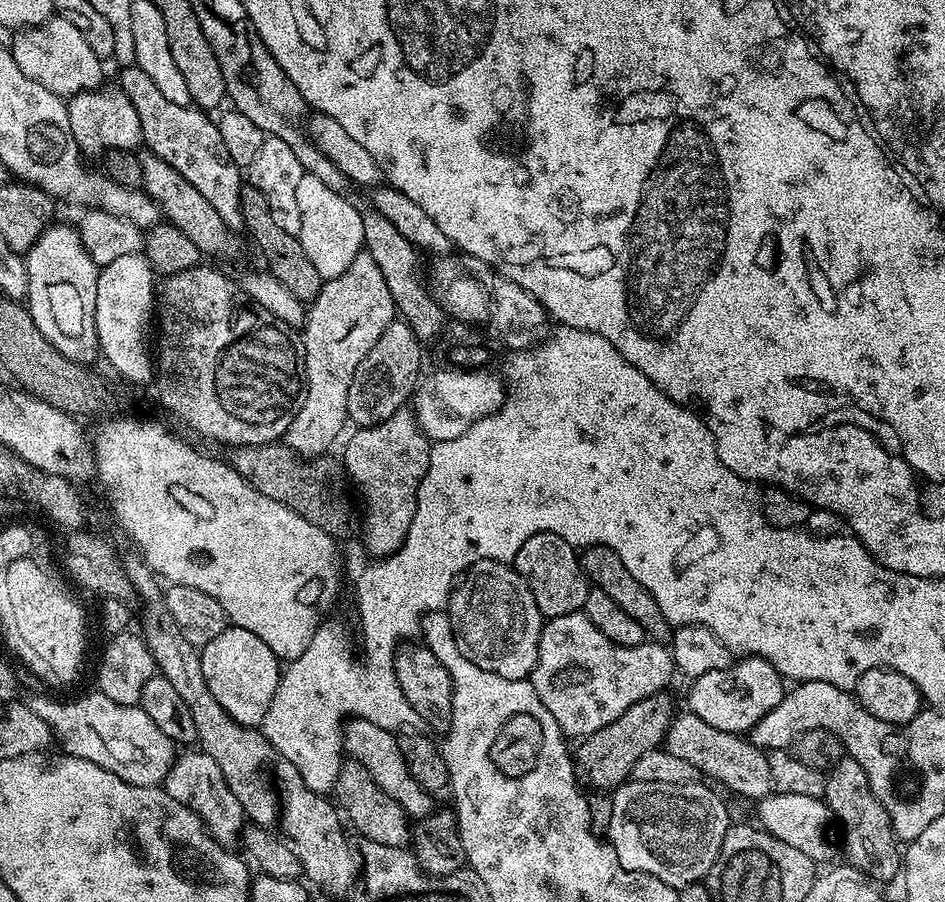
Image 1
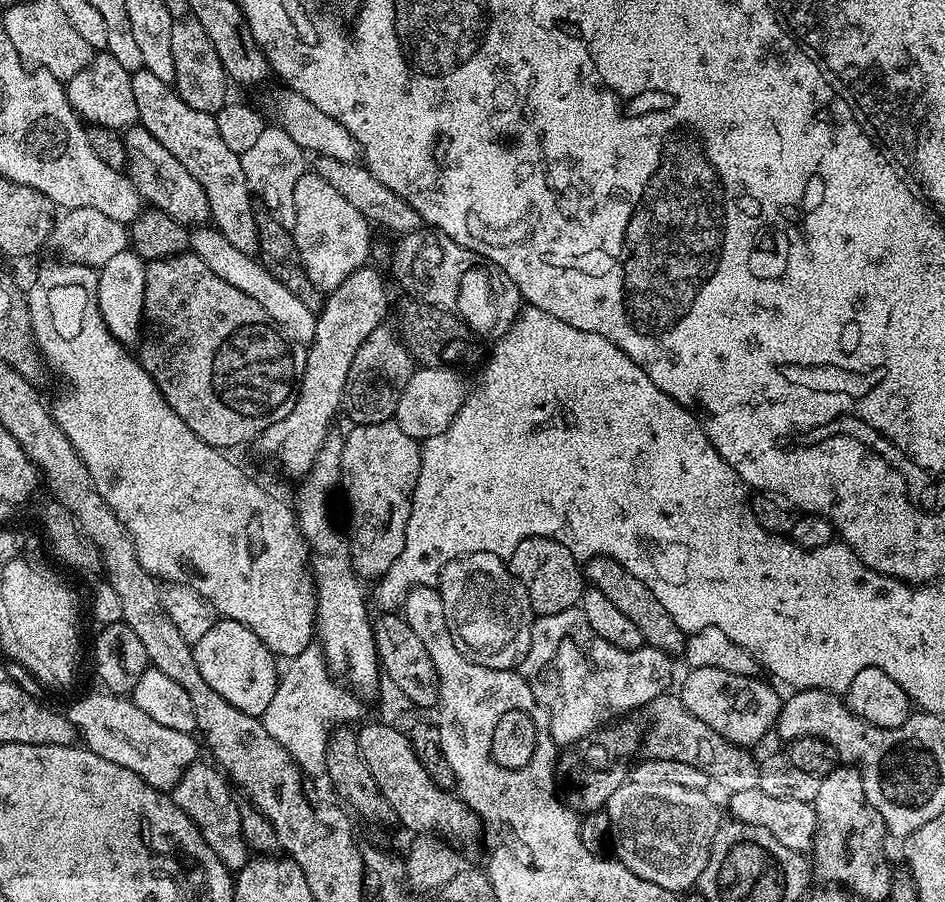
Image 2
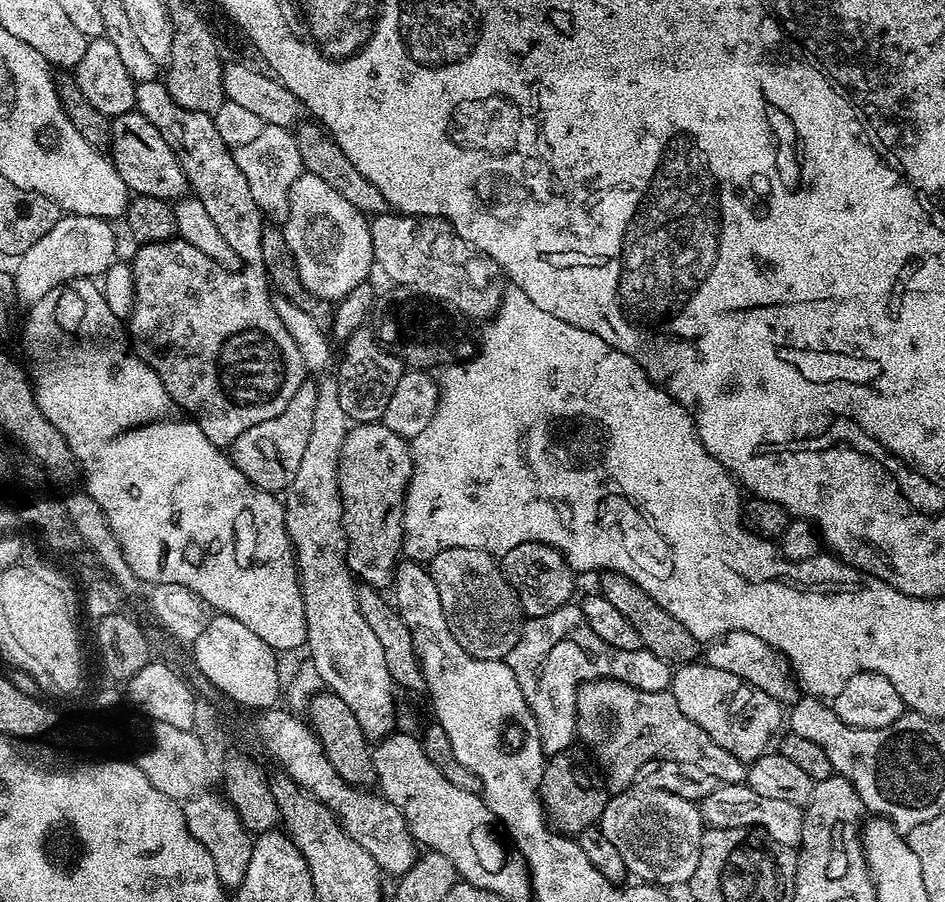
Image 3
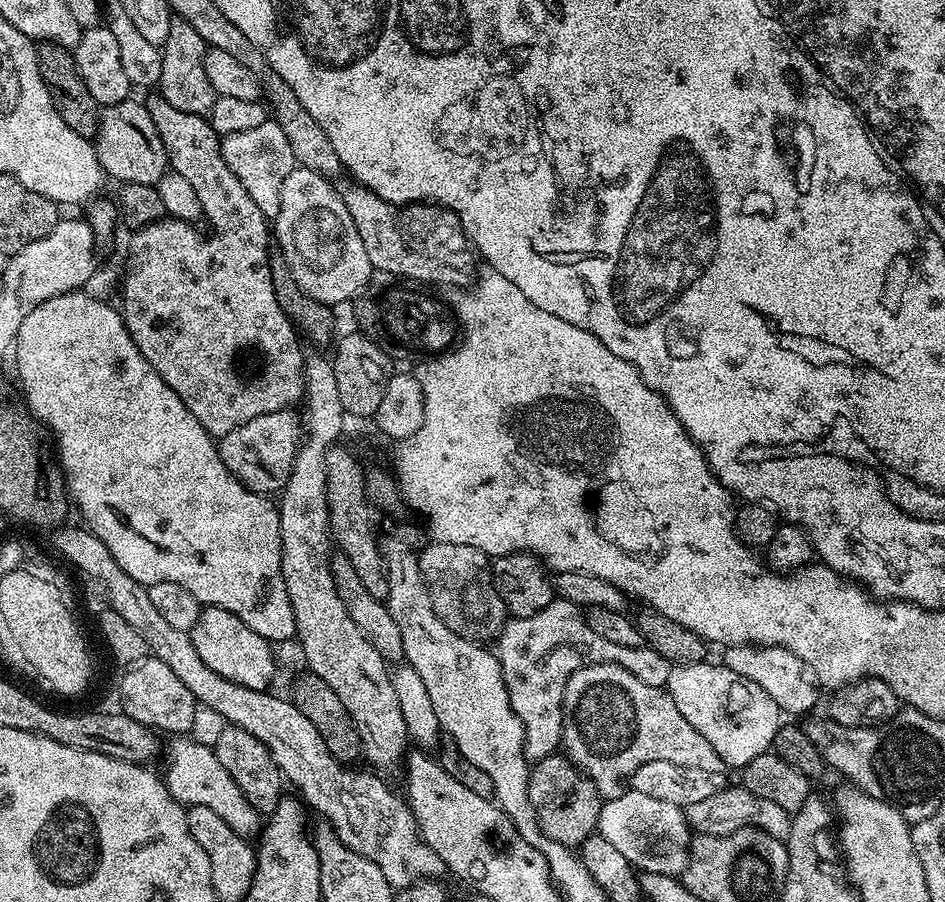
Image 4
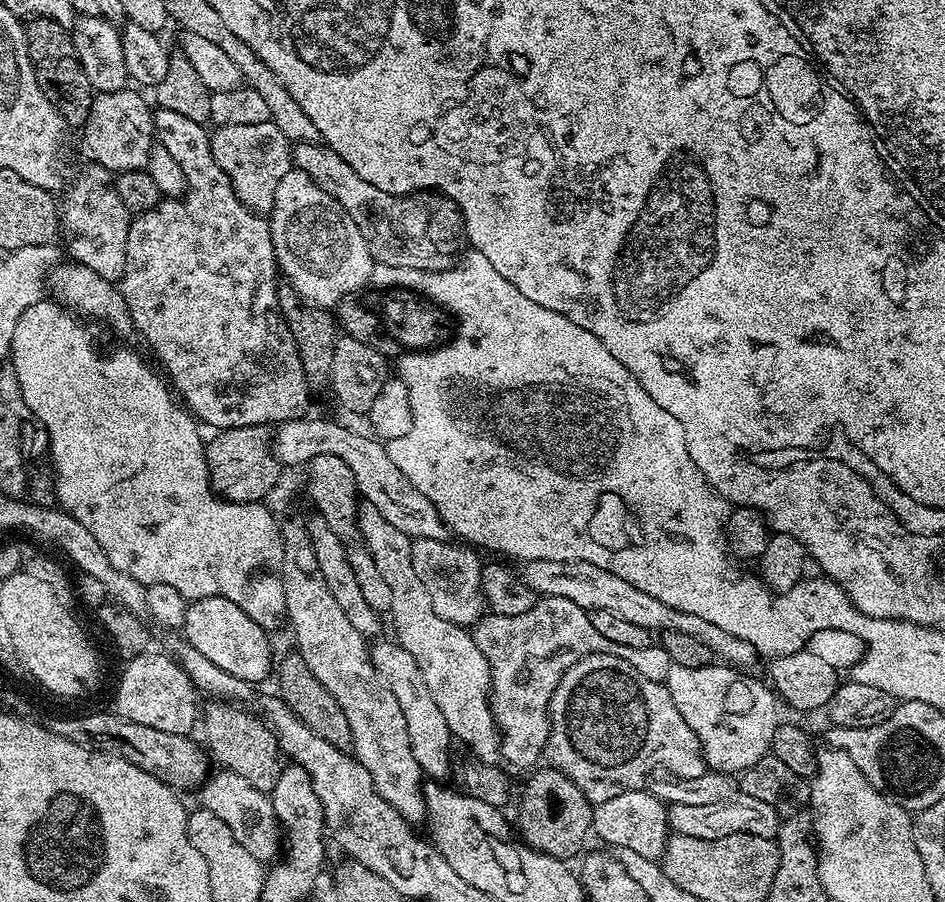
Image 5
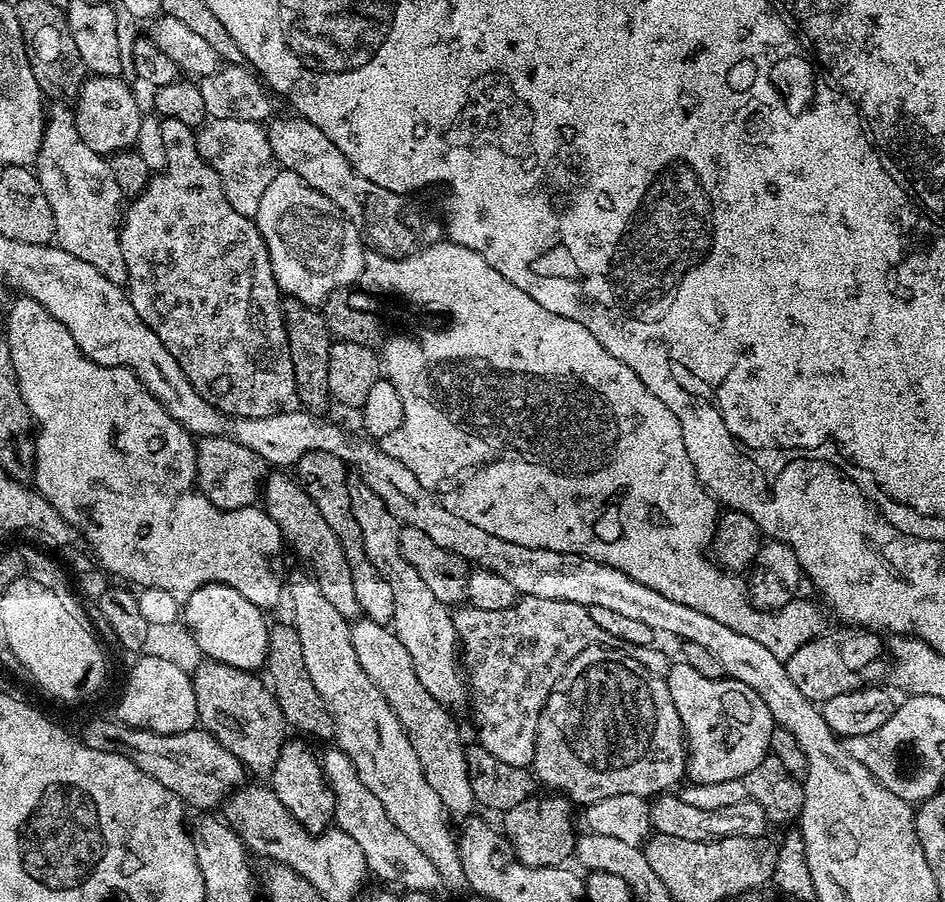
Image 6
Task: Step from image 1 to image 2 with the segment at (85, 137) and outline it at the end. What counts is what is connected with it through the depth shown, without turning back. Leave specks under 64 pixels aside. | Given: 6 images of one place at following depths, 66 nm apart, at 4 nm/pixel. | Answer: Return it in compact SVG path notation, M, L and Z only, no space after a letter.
M106 50L97 51L87 67L73 80L67 81L66 91L70 106L85 125L123 130L131 128L138 121L138 102L134 102L132 73Z

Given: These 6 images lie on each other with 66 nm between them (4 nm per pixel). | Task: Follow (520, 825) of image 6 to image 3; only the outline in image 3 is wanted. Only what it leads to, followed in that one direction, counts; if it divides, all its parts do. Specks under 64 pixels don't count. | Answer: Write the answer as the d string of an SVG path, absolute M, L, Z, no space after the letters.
M552 754L547 757L540 783L540 801L545 817L556 831L579 834L582 830L599 825L610 796L602 787L599 775L596 777L592 772L583 772L579 762L568 755Z

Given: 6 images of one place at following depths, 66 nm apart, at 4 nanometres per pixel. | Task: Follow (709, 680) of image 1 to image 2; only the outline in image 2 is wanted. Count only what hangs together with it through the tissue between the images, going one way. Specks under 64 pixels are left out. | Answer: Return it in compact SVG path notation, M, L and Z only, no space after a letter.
M694 668L680 684L678 695L690 714L706 722L723 738L734 744L753 746L776 726L782 696L756 676L730 674L717 668Z

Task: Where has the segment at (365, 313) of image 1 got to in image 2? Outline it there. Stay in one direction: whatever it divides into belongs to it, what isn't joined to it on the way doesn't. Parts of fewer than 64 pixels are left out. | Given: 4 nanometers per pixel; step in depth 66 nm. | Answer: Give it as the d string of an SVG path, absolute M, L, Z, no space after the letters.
M372 266L359 268L342 286L327 293L326 299L316 317L316 333L311 344L306 348L306 359L304 362L304 379L300 382L300 391L296 394L294 410L282 418L282 422L274 422L274 426L268 426L262 430L262 434L254 441L254 448L257 448L264 456L280 463L280 468L288 476L302 478L308 470L324 439L328 437L333 427L332 419L336 412L341 411L344 399L344 387L346 386L346 374L350 374L350 362L354 362L354 354L362 346L362 342L371 332L385 323L384 315L388 312L388 292L384 289L384 280L372 269Z

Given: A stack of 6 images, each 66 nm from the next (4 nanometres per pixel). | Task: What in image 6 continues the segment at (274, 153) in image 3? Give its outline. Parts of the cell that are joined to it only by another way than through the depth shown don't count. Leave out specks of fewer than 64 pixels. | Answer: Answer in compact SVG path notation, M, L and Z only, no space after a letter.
M238 118L209 119L196 132L196 149L202 159L218 174L226 198L243 216L255 217L266 186L274 182L278 165L270 150L268 129L263 123L238 122Z

